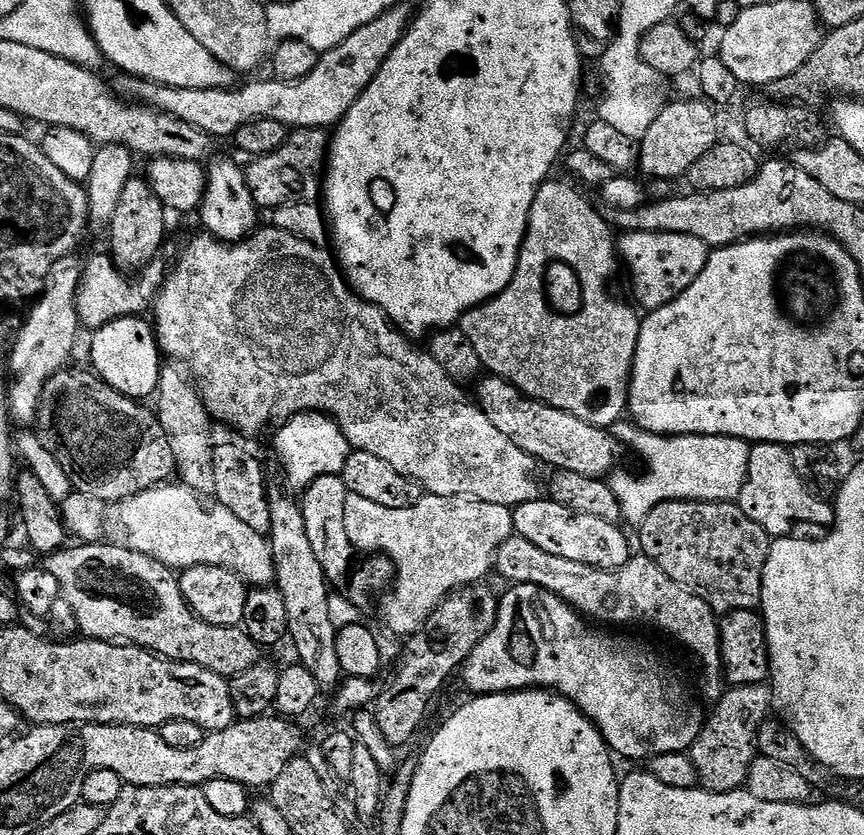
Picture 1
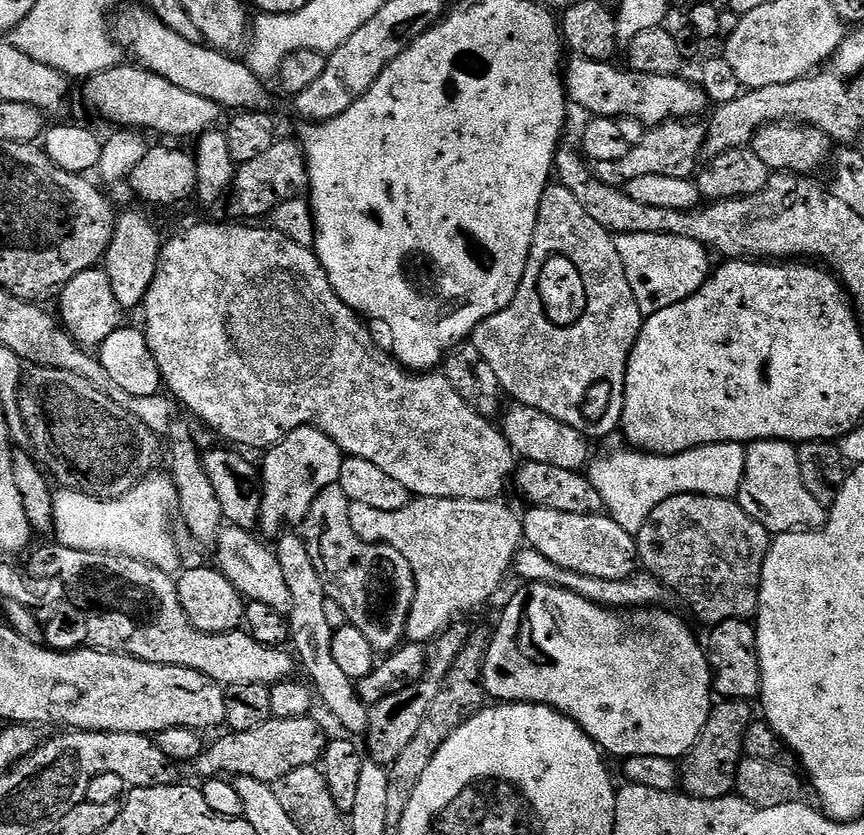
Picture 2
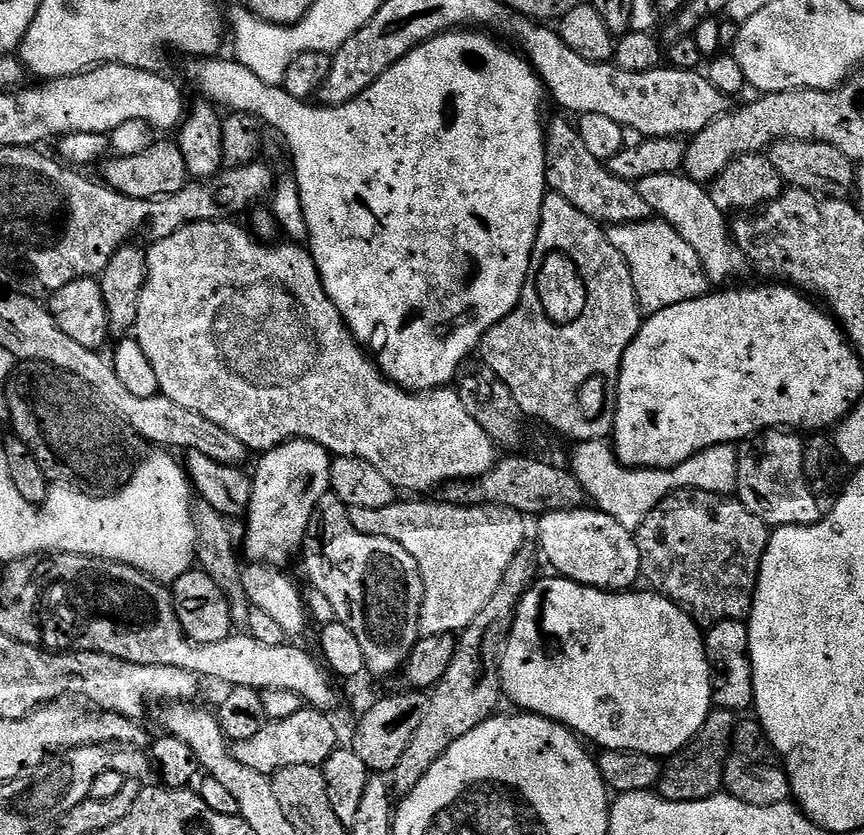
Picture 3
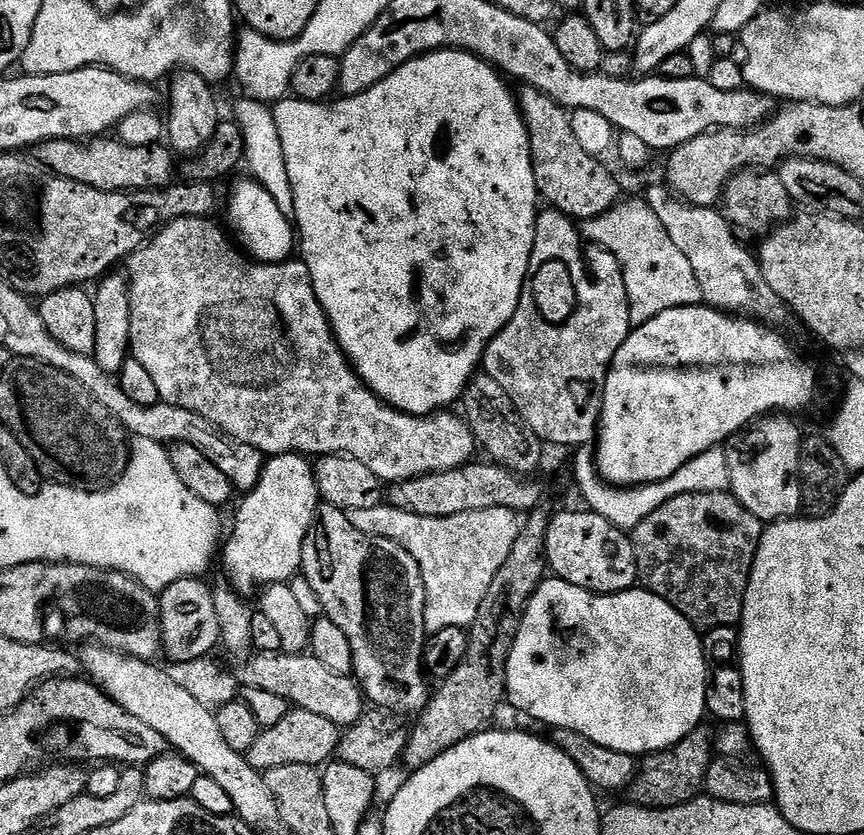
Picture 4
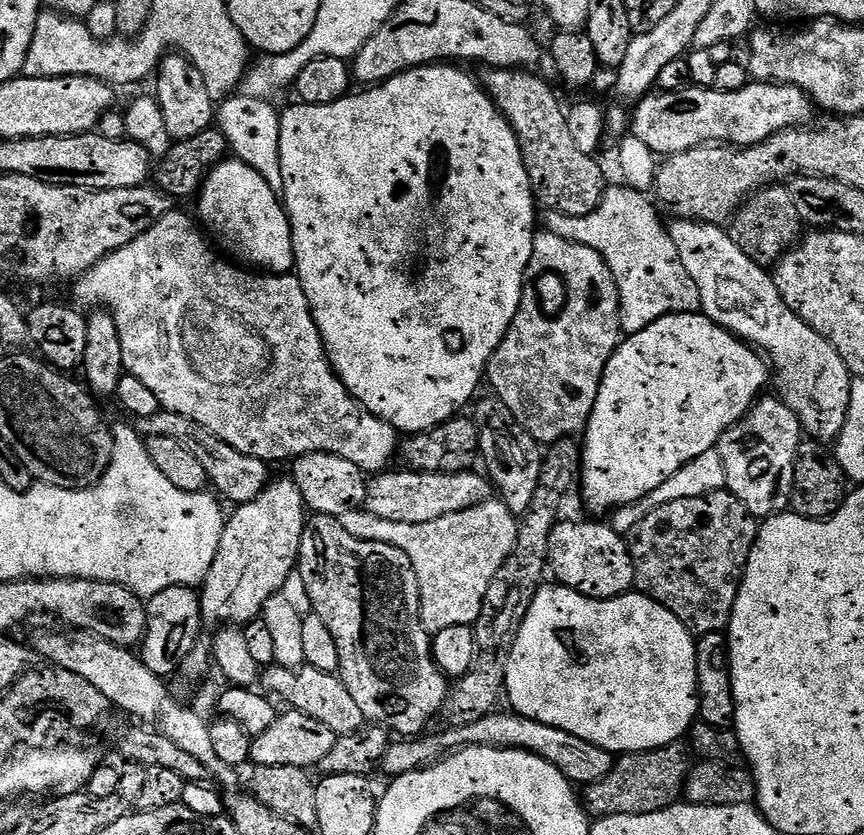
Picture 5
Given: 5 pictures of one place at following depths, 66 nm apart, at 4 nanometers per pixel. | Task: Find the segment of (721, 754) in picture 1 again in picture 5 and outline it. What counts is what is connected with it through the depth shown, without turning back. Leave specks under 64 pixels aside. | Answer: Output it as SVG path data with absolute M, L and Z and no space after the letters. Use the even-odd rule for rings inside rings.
M677 742L649 752L621 755L615 761L612 772L602 782L587 785L582 799L589 817L654 814L681 803L688 787L688 774L694 767L689 749L685 745L684 749L682 745L683 743Z

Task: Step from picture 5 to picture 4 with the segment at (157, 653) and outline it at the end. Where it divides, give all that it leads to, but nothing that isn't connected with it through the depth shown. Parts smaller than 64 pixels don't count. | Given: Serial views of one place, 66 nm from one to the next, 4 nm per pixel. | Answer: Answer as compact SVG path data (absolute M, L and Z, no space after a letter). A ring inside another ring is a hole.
M200 578L191 580L179 580L174 582L165 592L159 593L160 602L160 626L162 628L162 652L171 663L186 663L191 659L211 657L220 644L220 630L218 628L218 614L214 610L214 598L212 588L204 585Z

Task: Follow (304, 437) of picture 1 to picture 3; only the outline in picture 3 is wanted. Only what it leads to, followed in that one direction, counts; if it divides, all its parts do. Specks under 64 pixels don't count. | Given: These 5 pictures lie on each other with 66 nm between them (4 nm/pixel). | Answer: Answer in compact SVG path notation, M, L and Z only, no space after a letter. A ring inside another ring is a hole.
M288 440L276 448L263 453L259 457L260 465L252 476L252 497L248 503L246 521L248 525L244 528L244 544L242 540L242 552L252 562L263 562L273 566L284 566L284 563L292 555L301 551L304 535L308 533L310 518L323 496L329 495L330 483L332 481L333 457L318 442L309 440Z

